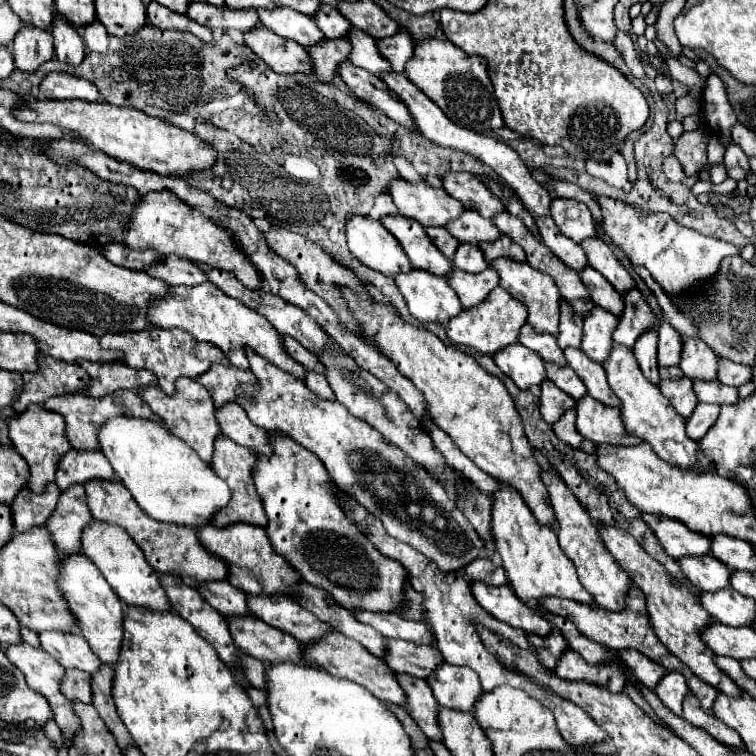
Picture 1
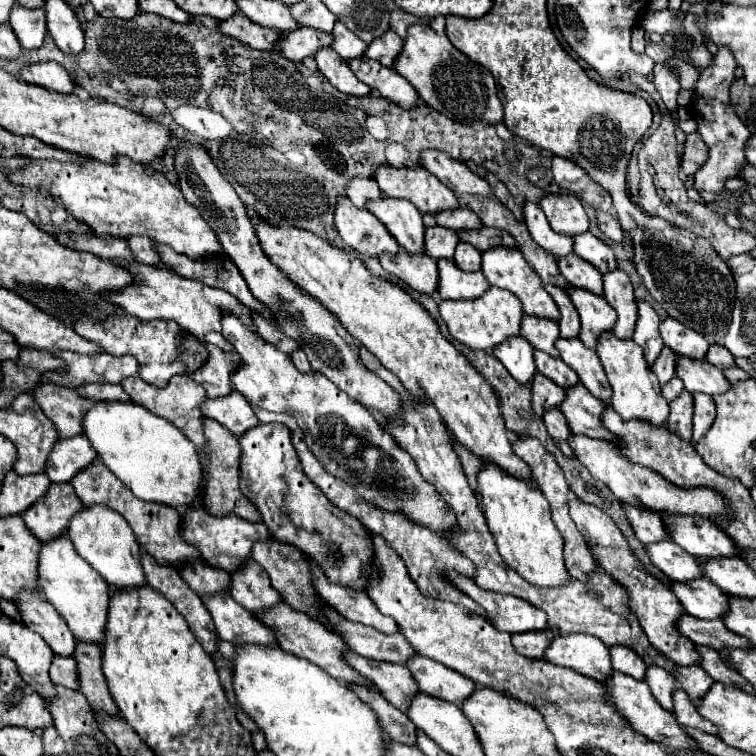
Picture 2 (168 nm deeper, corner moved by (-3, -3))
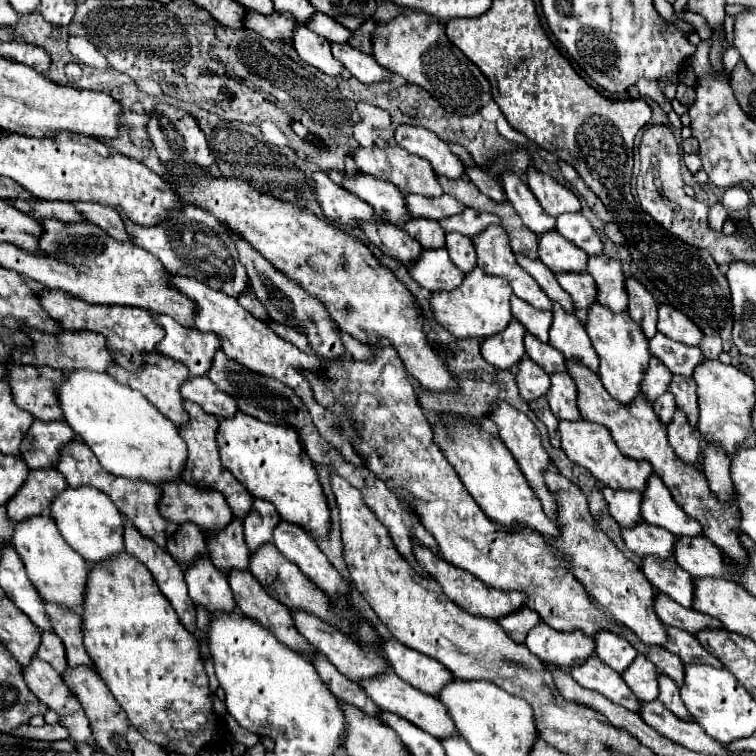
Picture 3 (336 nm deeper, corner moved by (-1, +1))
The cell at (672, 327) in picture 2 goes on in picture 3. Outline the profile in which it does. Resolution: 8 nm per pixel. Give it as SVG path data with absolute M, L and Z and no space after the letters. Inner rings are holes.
M660 304L658 308L658 332L688 346L698 346L700 340L704 340L704 334L700 332L700 328L696 328L696 324L688 320L688 316L684 316L682 312L676 312L668 304Z

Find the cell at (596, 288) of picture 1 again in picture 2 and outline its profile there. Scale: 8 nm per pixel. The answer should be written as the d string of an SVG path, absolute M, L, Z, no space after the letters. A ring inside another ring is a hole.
M570 254L570 256L558 258L558 270L562 270L562 276L566 278L570 286L590 290L592 294L598 294L598 296L604 294L602 274L594 266L590 266L586 260L582 260L580 256Z

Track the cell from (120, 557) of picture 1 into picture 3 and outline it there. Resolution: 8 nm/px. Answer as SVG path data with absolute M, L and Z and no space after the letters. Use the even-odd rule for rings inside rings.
M82 486L80 490L66 488L64 492L60 492L60 496L56 496L52 502L52 518L58 524L64 540L88 564L100 564L124 552L124 518L112 504L112 500L96 488Z

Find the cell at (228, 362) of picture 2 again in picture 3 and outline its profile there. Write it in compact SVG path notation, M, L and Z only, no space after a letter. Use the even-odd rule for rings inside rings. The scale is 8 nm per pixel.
M162 314L156 316L156 320L166 332L164 340L158 344L158 350L164 356L182 362L188 368L190 376L208 374L214 354L222 348L220 338L210 332L182 328L176 320Z

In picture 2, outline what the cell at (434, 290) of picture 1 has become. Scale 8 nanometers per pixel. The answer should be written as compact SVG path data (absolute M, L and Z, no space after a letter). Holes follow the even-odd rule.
M398 252L398 256L382 256L378 258L384 270L400 278L410 288L422 294L436 294L438 290L438 270L436 260L428 254L410 256L410 252Z

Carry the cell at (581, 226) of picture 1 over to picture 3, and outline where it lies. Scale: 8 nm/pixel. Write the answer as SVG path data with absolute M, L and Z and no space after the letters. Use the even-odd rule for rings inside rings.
M534 168L528 170L528 188L538 198L544 212L554 218L558 218L560 214L566 214L566 212L580 212L582 210L580 200L574 192L570 192L568 188L558 184L552 176L540 174Z

